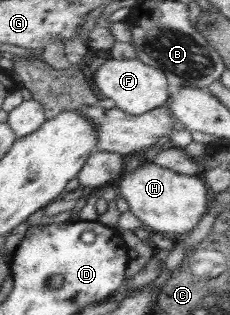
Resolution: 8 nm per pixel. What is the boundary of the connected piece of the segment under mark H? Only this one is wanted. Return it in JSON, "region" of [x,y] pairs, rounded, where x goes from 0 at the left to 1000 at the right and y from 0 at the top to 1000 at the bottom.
{"region":[[[617,505],[617,517],[570,549],[530,552],[509,578],[526,622],[552,638],[561,667],[670,740],[817,749],[900,673],[904,590],[874,552],[800,556],[709,533],[691,521]]]}

